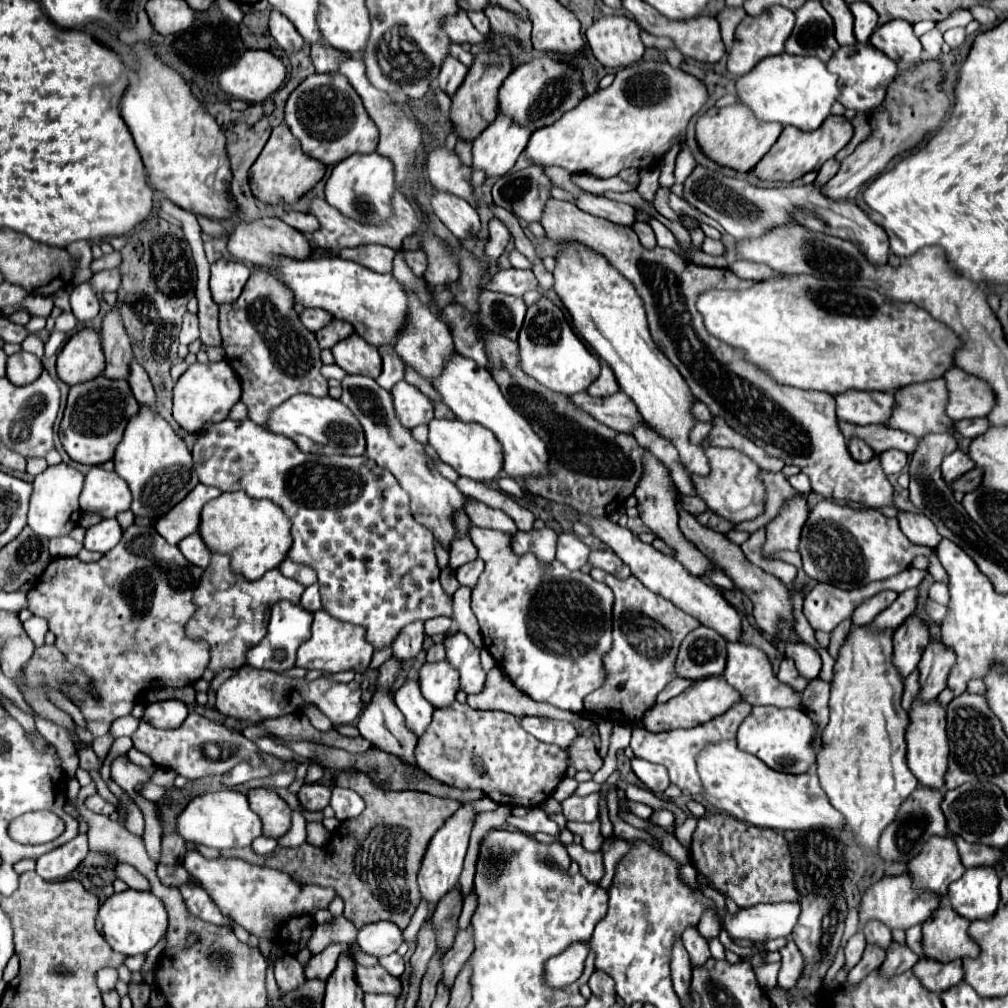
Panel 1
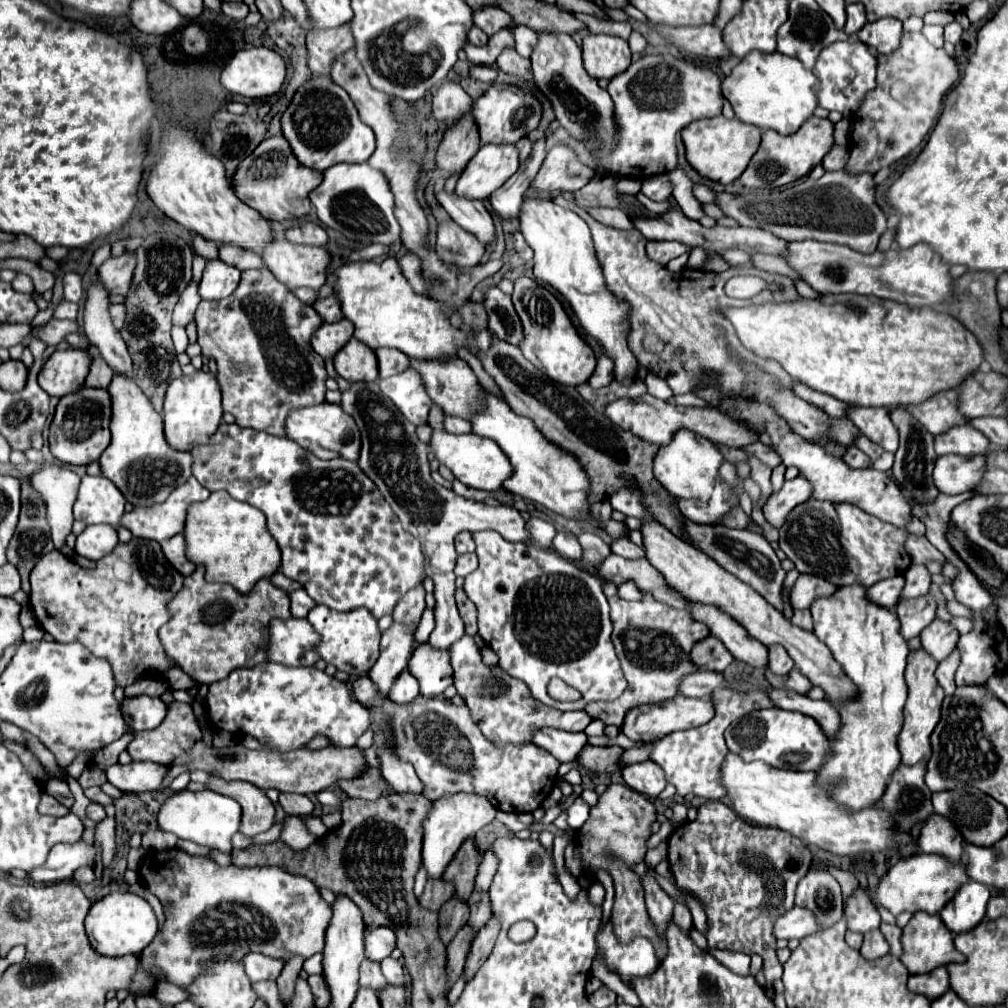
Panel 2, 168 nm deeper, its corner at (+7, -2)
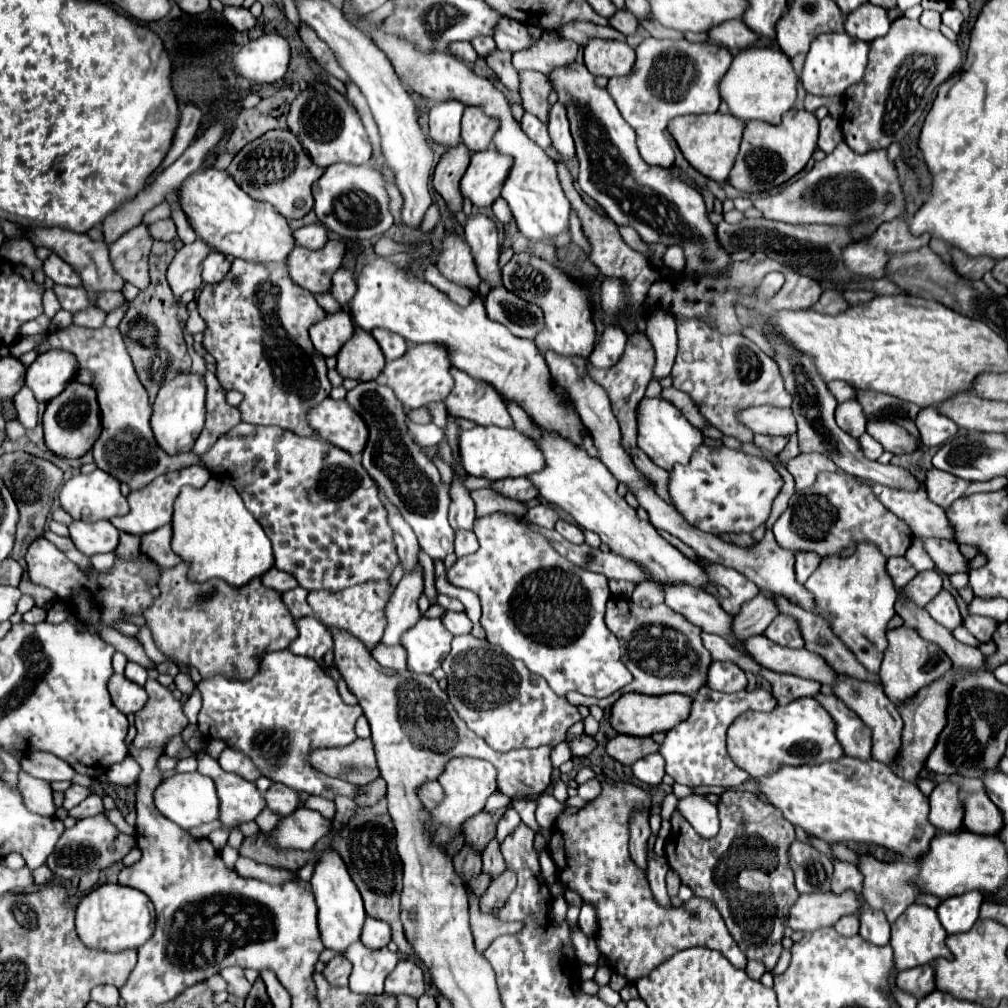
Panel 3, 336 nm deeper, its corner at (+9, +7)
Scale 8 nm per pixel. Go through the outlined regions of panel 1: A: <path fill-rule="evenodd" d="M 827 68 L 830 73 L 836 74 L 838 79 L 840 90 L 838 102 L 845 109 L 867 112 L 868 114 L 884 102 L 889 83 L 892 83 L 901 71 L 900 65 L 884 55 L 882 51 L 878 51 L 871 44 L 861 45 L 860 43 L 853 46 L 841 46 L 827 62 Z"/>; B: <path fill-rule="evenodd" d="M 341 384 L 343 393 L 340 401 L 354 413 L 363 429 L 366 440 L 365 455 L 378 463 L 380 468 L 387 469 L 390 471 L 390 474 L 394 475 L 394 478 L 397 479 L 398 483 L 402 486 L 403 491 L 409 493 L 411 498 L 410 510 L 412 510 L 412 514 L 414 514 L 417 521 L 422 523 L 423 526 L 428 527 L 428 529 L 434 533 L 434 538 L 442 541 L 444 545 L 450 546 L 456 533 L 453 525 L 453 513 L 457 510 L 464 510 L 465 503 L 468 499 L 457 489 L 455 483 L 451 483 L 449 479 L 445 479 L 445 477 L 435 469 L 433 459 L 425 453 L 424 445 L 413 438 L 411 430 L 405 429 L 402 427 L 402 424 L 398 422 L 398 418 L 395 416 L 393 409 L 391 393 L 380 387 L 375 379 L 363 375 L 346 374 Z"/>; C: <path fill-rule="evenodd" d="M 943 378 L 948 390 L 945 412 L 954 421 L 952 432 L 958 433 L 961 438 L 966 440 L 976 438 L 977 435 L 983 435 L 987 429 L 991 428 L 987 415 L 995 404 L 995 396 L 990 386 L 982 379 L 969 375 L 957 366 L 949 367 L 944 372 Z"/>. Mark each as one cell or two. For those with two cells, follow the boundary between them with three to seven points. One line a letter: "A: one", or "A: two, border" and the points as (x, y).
A: one
B: one
C: two, border (986, 417), (961, 418), (954, 422)

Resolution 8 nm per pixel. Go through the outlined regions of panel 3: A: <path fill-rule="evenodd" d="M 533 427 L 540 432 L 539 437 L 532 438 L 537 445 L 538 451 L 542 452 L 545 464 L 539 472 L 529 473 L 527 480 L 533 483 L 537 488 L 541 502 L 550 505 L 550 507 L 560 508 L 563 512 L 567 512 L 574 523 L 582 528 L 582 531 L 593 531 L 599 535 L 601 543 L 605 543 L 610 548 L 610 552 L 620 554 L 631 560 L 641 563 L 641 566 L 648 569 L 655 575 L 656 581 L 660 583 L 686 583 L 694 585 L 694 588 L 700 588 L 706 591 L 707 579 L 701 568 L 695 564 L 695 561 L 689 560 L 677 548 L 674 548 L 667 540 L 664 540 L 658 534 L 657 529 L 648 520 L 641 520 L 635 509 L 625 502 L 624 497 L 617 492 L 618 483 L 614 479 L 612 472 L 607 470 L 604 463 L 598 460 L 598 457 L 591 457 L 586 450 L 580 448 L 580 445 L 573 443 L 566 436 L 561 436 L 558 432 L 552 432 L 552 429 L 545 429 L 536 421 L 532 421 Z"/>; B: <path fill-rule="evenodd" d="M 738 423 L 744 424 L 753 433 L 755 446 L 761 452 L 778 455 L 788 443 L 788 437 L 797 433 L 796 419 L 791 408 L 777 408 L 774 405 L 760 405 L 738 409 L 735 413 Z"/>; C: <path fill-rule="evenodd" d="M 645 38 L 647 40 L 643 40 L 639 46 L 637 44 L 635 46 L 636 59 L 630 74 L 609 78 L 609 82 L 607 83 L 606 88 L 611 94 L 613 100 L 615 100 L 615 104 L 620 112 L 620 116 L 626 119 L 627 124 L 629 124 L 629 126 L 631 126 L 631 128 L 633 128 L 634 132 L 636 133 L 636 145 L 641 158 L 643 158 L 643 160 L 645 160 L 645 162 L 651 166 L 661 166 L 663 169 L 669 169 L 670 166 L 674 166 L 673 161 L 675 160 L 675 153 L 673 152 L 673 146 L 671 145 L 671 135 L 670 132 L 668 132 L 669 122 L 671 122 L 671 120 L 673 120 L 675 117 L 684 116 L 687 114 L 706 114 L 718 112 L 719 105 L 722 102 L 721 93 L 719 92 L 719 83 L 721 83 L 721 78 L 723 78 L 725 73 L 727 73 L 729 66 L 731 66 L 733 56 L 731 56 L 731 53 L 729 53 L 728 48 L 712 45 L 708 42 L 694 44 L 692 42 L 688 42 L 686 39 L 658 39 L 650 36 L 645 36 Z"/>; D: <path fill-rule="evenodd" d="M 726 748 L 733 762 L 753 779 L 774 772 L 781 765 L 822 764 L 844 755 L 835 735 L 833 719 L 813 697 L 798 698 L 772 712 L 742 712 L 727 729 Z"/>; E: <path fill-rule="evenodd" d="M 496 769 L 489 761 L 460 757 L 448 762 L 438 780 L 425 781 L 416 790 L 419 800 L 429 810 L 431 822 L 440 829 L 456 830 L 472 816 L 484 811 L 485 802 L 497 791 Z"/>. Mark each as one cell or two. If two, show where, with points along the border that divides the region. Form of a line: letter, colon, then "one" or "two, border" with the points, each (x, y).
A: one
B: two, border (753, 435), (763, 433), (787, 437)
C: one
D: one
E: two, border (438, 780), (442, 796), (428, 809)

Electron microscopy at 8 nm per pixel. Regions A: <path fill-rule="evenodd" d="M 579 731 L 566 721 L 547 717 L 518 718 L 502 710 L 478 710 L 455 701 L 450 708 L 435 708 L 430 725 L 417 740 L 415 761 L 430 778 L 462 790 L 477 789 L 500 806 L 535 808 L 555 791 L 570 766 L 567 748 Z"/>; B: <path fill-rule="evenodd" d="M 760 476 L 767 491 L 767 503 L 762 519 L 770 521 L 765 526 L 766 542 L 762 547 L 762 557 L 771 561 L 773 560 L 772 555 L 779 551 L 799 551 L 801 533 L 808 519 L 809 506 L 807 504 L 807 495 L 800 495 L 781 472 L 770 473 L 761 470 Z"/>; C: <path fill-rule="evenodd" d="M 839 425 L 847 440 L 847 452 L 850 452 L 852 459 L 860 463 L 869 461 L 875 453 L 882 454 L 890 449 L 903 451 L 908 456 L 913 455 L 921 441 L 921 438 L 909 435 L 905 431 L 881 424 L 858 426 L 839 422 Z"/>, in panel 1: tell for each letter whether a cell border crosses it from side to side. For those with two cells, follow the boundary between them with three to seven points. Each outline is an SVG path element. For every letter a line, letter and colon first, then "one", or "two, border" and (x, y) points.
A: two, border (519, 718), (518, 723), (533, 736), (544, 742), (557, 744), (566, 750)
B: two, border (799, 495), (790, 497), (783, 504), (778, 514), (769, 520)
C: two, border (847, 440), (851, 437), (862, 439), (875, 452)

